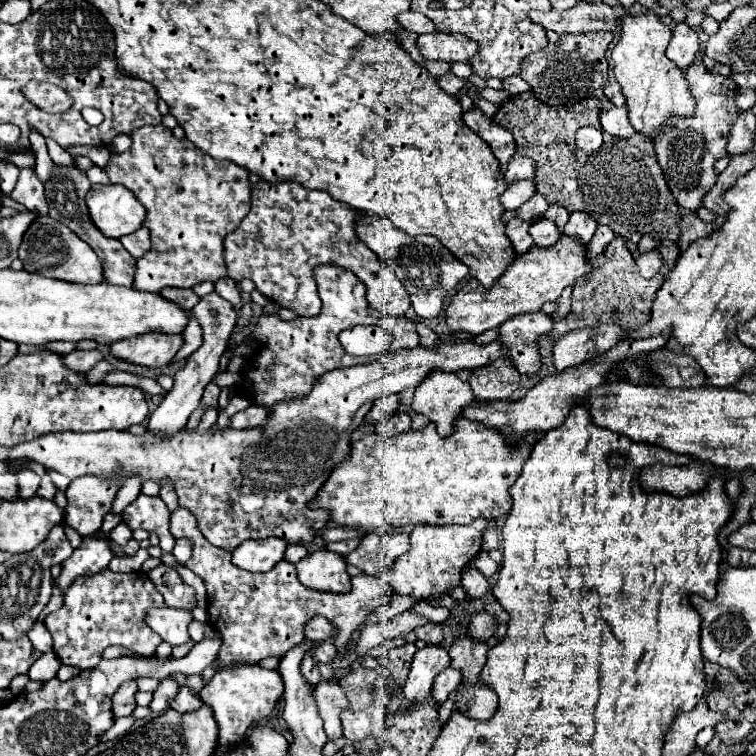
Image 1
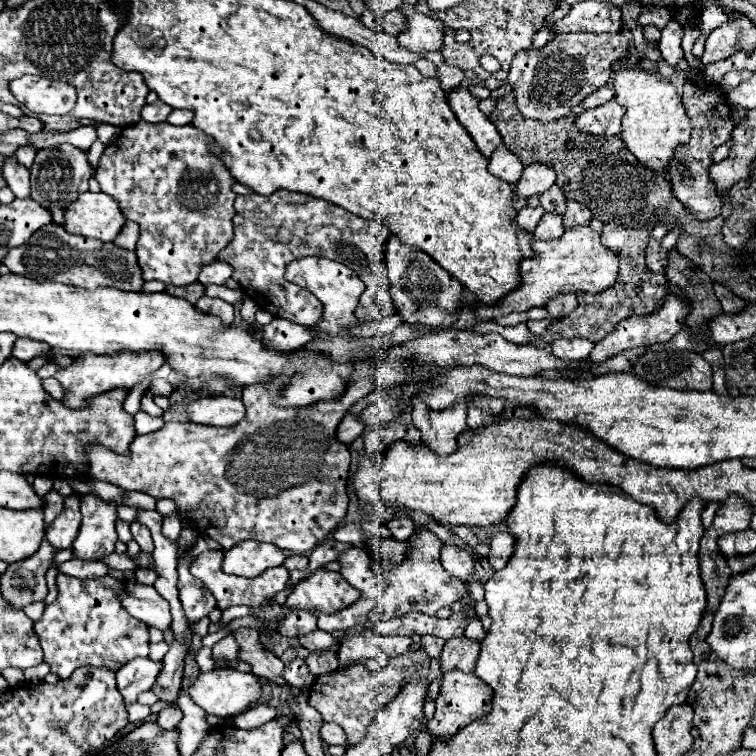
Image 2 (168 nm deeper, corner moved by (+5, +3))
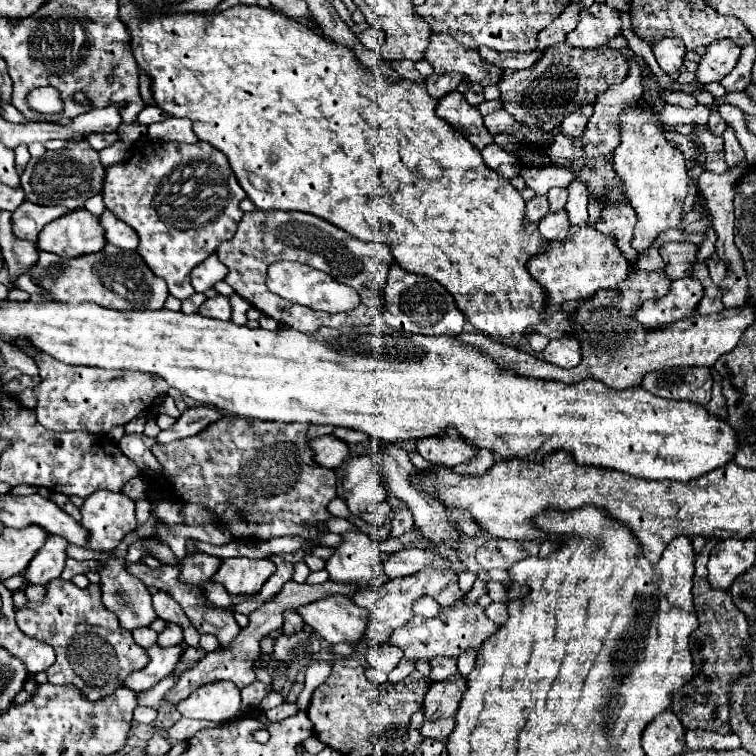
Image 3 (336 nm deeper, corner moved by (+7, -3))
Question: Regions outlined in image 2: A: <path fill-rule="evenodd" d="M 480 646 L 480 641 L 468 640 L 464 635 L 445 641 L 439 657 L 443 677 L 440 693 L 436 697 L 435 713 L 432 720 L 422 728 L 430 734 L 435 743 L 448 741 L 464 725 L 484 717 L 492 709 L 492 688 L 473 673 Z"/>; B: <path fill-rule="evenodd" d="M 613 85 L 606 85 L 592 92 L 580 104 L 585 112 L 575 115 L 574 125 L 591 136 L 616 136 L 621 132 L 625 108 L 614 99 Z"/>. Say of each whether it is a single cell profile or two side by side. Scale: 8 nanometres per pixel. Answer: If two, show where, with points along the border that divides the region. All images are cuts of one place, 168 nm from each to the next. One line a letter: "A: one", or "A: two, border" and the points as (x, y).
A: two, border (472, 673), (449, 670), (443, 675)
B: two, border (613, 98), (599, 105), (585, 110)

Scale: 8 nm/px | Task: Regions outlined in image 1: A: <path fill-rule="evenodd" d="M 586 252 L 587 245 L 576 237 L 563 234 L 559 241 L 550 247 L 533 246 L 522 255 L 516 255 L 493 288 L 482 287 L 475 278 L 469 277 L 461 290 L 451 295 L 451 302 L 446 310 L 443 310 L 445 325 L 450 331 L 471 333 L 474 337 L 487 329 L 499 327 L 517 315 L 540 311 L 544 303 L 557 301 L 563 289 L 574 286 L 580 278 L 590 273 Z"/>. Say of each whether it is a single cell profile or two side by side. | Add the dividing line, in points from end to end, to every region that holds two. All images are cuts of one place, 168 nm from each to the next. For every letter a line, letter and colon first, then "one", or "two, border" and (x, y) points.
A: one

